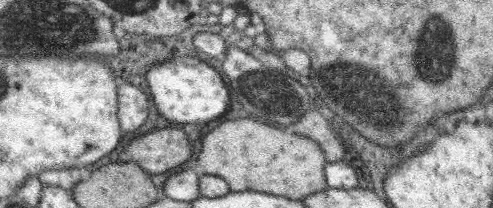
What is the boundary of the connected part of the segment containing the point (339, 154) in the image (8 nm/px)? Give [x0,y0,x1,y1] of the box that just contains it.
[295,111,345,162]

